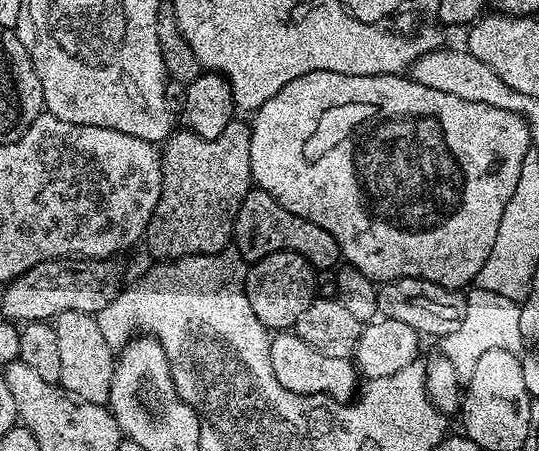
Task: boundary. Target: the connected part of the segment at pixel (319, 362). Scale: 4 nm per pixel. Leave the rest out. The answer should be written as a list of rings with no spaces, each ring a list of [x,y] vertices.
[[[291,330],[273,334],[271,340],[270,365],[274,365],[274,377],[278,385],[295,395],[328,395],[341,401],[351,400],[357,394],[358,372],[352,359],[326,357],[326,353],[318,353],[318,349],[306,345],[306,341],[302,341]]]

